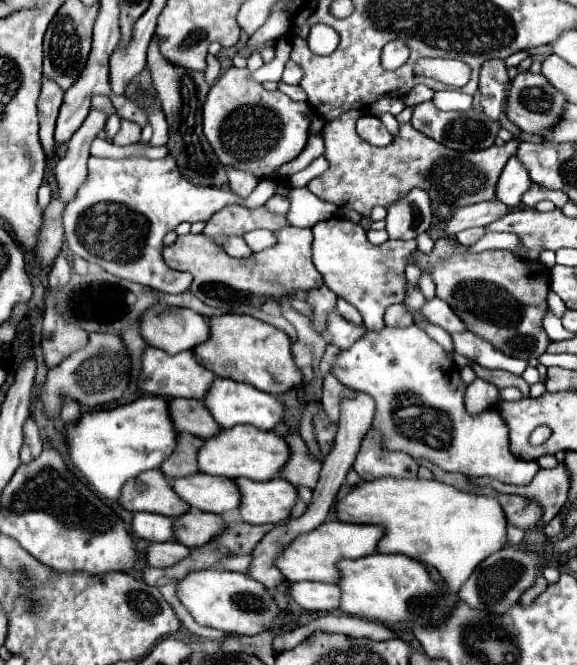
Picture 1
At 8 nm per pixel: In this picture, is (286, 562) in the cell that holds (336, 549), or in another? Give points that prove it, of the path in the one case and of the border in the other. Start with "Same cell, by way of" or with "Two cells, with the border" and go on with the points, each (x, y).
Same cell, by way of (311, 561)

